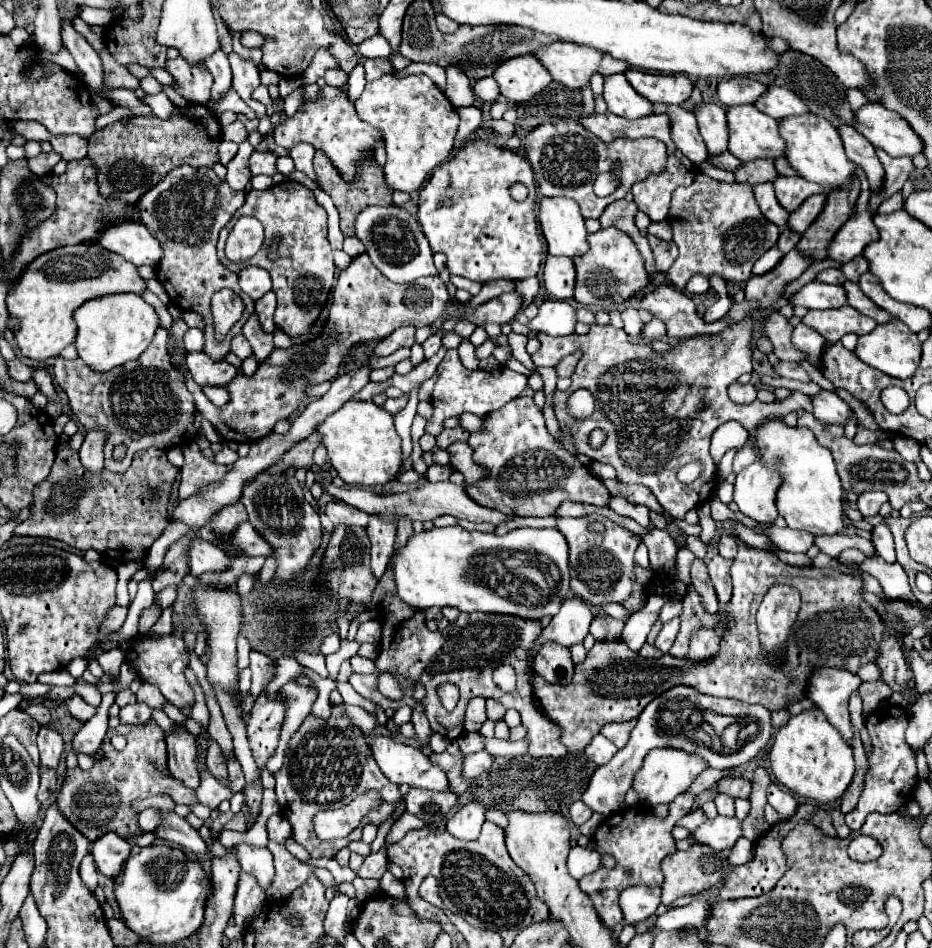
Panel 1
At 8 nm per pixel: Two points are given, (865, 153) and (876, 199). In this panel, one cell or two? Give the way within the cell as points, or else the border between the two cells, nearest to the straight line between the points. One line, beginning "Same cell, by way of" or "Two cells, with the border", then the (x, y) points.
Two cells, with the border (873, 192), (882, 191), (883, 179), (885, 177), (885, 169), (884, 166), (881, 164), (879, 158), (877, 158), (876, 149)

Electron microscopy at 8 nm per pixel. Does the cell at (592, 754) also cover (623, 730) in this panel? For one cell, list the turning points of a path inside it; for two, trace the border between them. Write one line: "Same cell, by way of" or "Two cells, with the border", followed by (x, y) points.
Two cells, with the border (601, 733), (603, 734), (603, 736), (605, 736), (605, 738), (608, 738), (611, 742), (613, 742), (613, 744), (618, 749)

